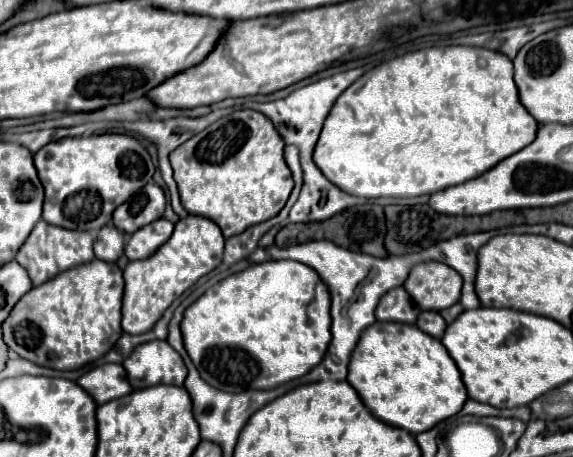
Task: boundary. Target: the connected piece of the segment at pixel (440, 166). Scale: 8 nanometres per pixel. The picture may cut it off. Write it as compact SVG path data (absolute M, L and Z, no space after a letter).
M452 45L452 47L430 47L420 49L414 53L406 53L402 57L390 59L372 71L364 73L340 99L336 101L336 107L332 107L332 115L328 115L324 123L324 131L320 133L318 147L314 147L314 159L318 157L318 167L324 173L326 179L332 179L342 191L348 191L356 197L366 199L378 199L378 197L418 197L418 195L432 195L436 191L442 191L446 187L464 183L468 179L480 177L488 169L492 169L498 161L514 155L522 147L534 141L538 131L538 121L524 109L524 105L518 99L518 89L512 79L512 61L496 51L480 49L480 47L464 47L464 45Z

